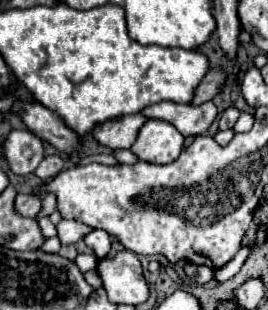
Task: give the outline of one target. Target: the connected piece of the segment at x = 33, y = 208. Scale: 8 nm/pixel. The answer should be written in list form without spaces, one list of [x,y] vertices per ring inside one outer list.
[[[32,193],[32,195],[18,195],[16,197],[16,209],[18,213],[22,213],[24,217],[38,217],[40,209],[42,209],[42,197],[38,193]]]

